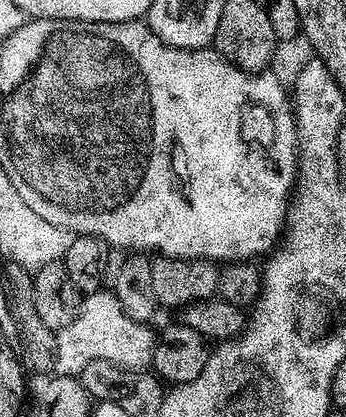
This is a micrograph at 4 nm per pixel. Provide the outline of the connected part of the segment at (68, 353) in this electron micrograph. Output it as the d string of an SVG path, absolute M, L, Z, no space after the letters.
M101 288L83 299L82 309L74 321L66 324L56 335L55 373L60 376L78 376L90 360L106 360L124 370L147 371L156 352L158 334L149 323L134 320L122 308L115 293Z

